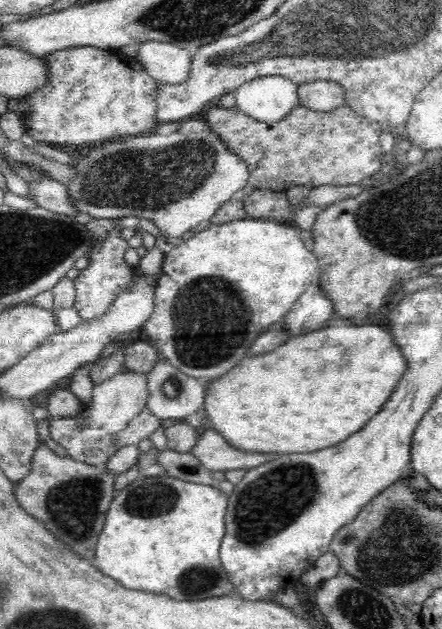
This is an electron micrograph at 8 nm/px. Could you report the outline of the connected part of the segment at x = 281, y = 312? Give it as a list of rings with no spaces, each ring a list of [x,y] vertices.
[[[255,218],[233,220],[232,222],[218,225],[206,224],[187,235],[182,243],[166,253],[162,273],[157,283],[154,309],[151,316],[145,321],[143,330],[147,334],[147,341],[152,343],[161,356],[183,374],[202,381],[219,378],[219,376],[227,374],[231,368],[235,368],[239,362],[246,358],[246,352],[253,342],[256,341],[256,338],[267,332],[275,322],[280,322],[284,318],[287,312],[291,310],[293,304],[299,300],[299,296],[317,281],[319,274],[321,274],[321,271],[317,257],[305,247],[305,243],[299,238],[299,230],[293,224]]]

